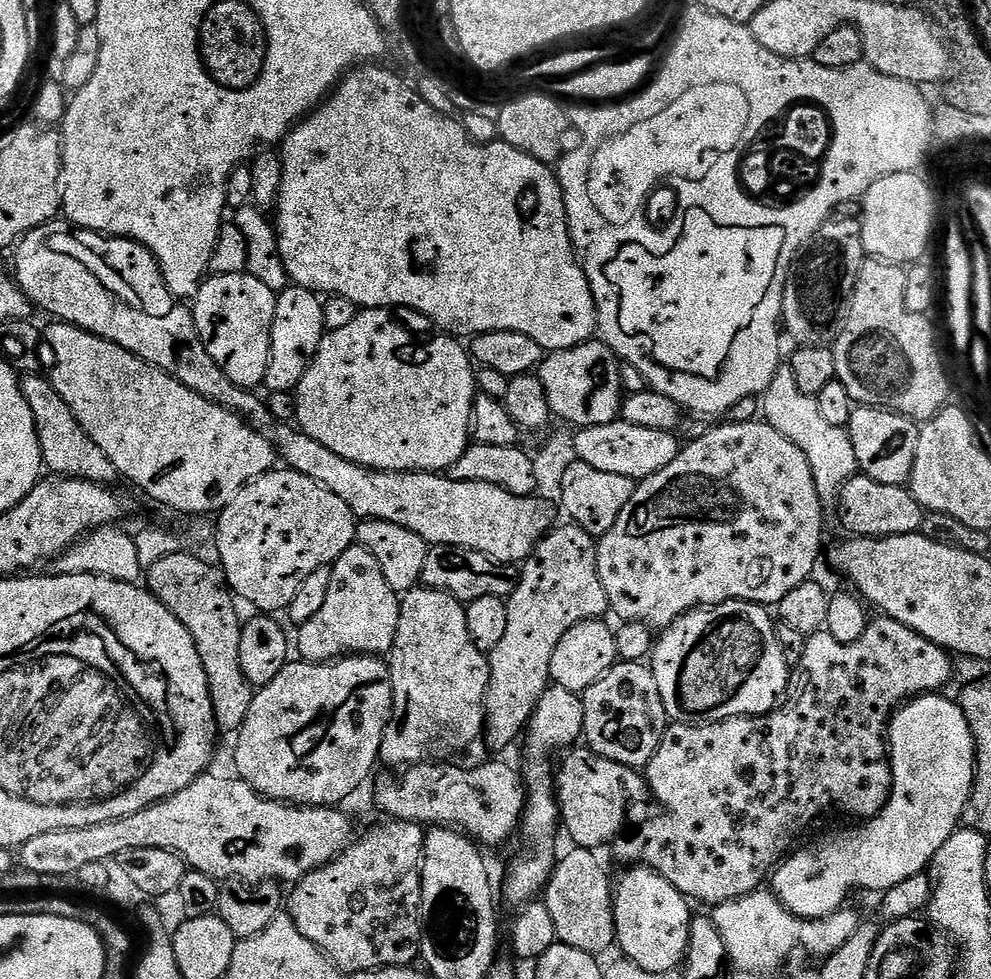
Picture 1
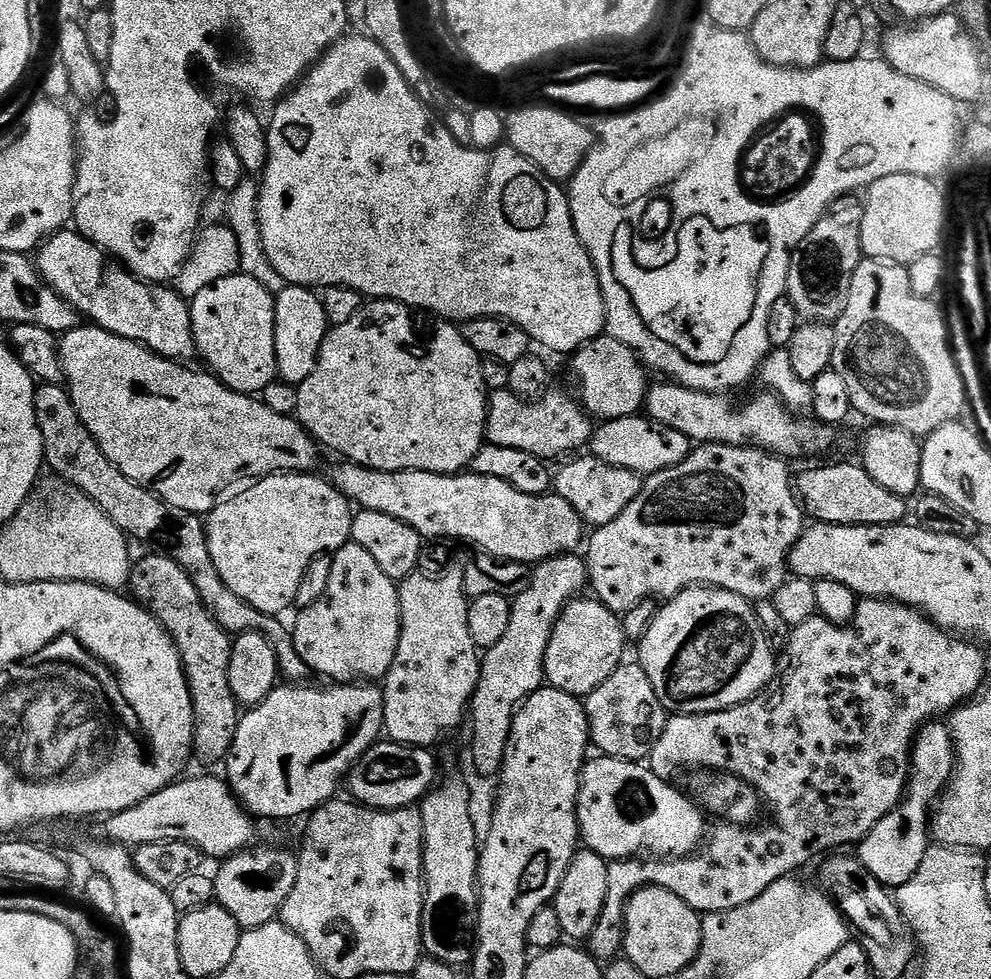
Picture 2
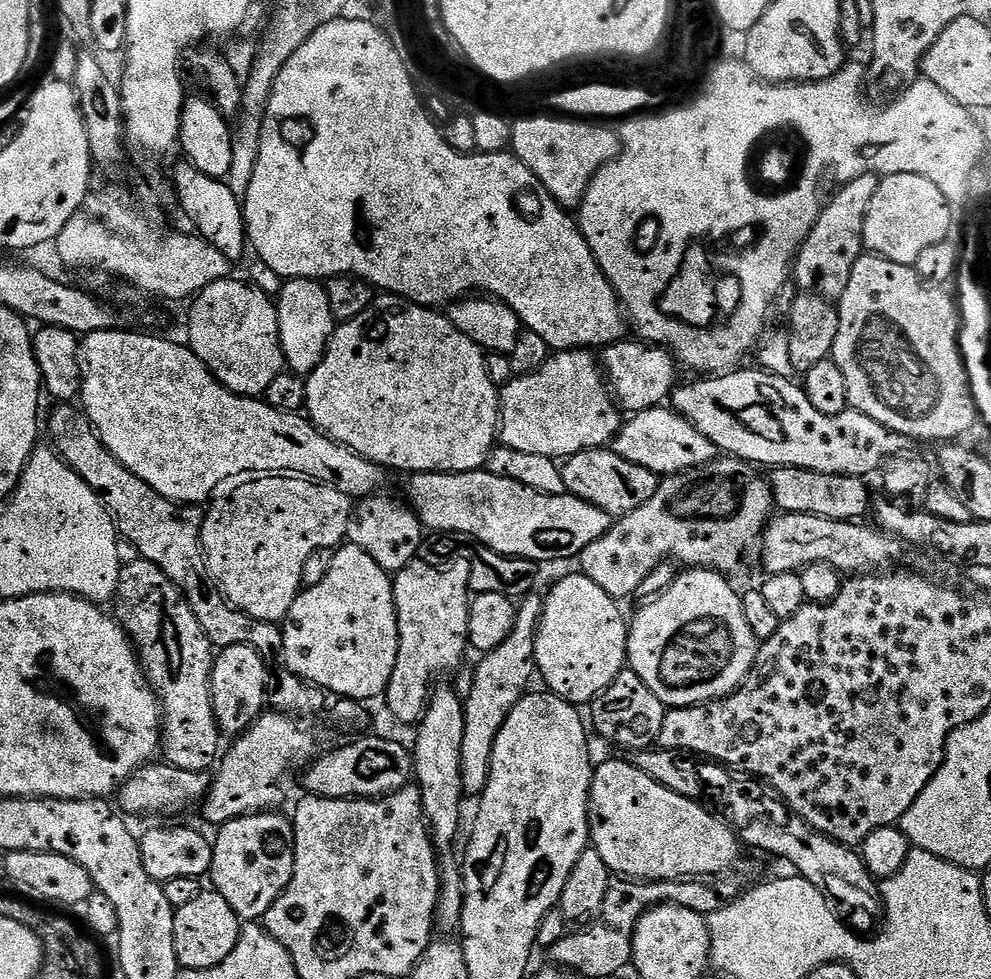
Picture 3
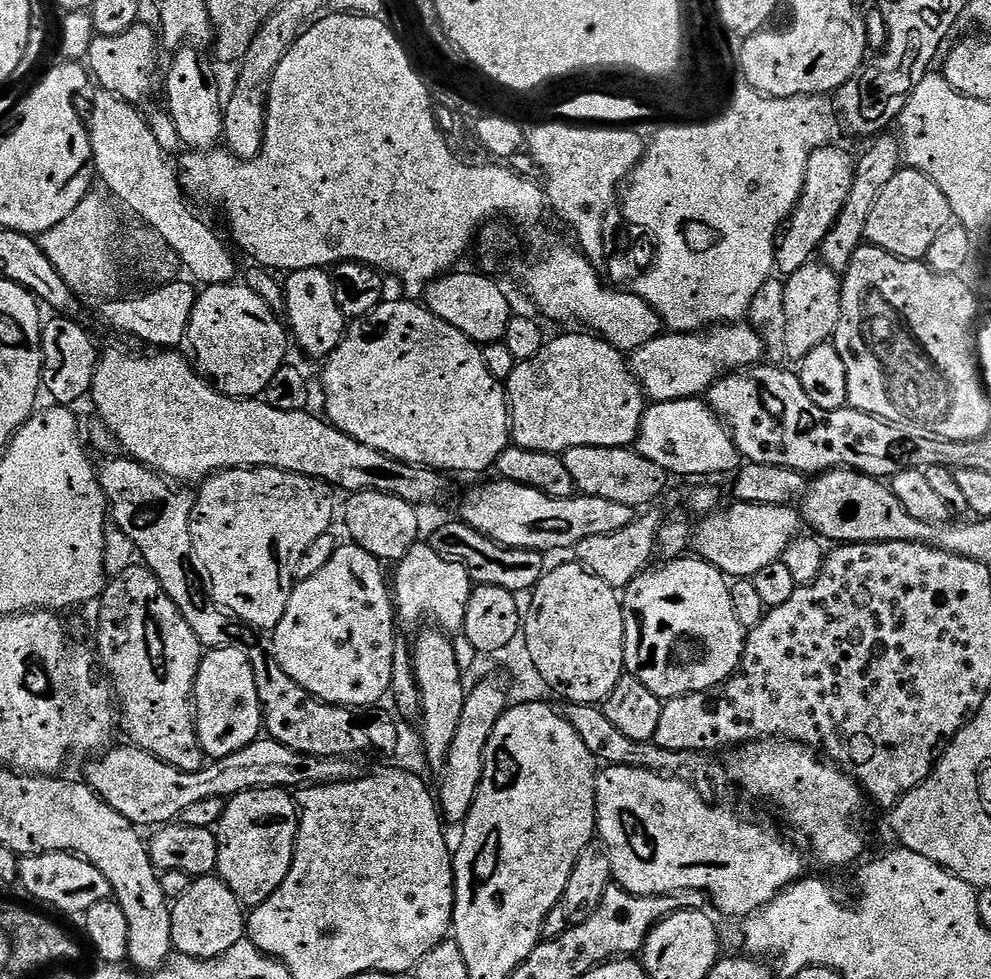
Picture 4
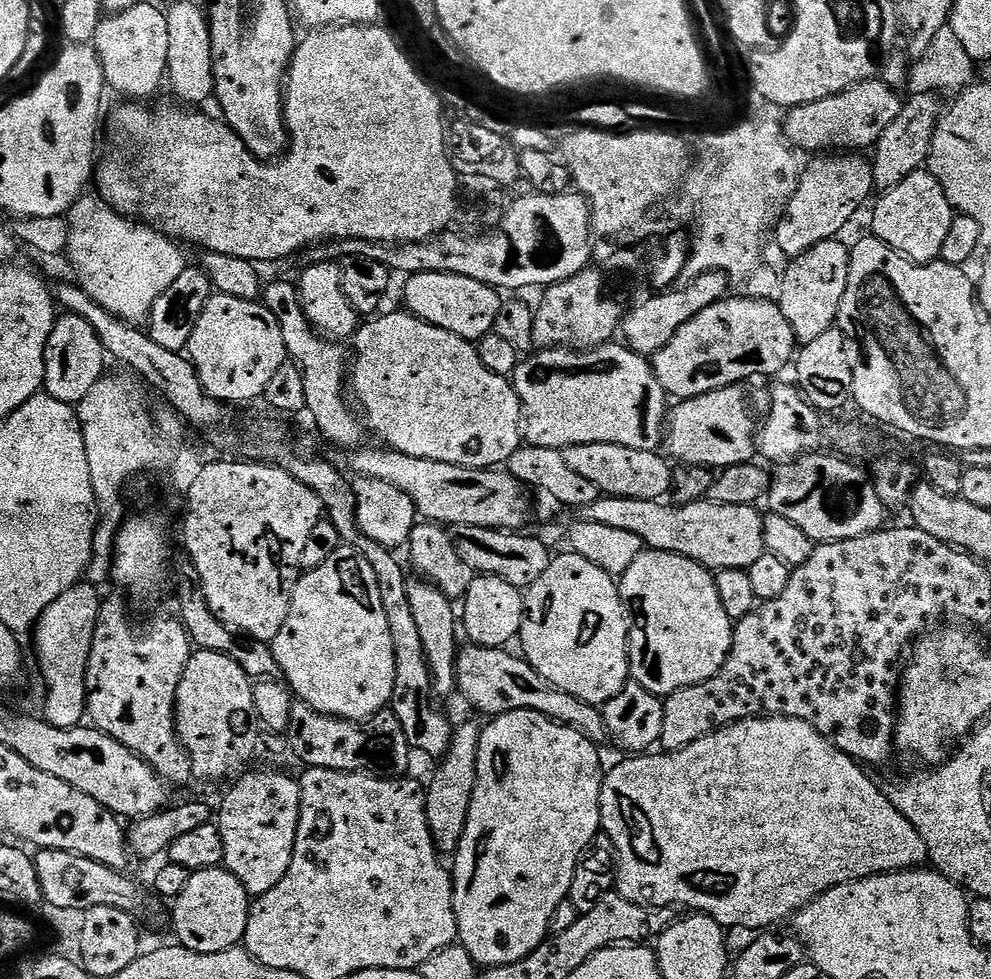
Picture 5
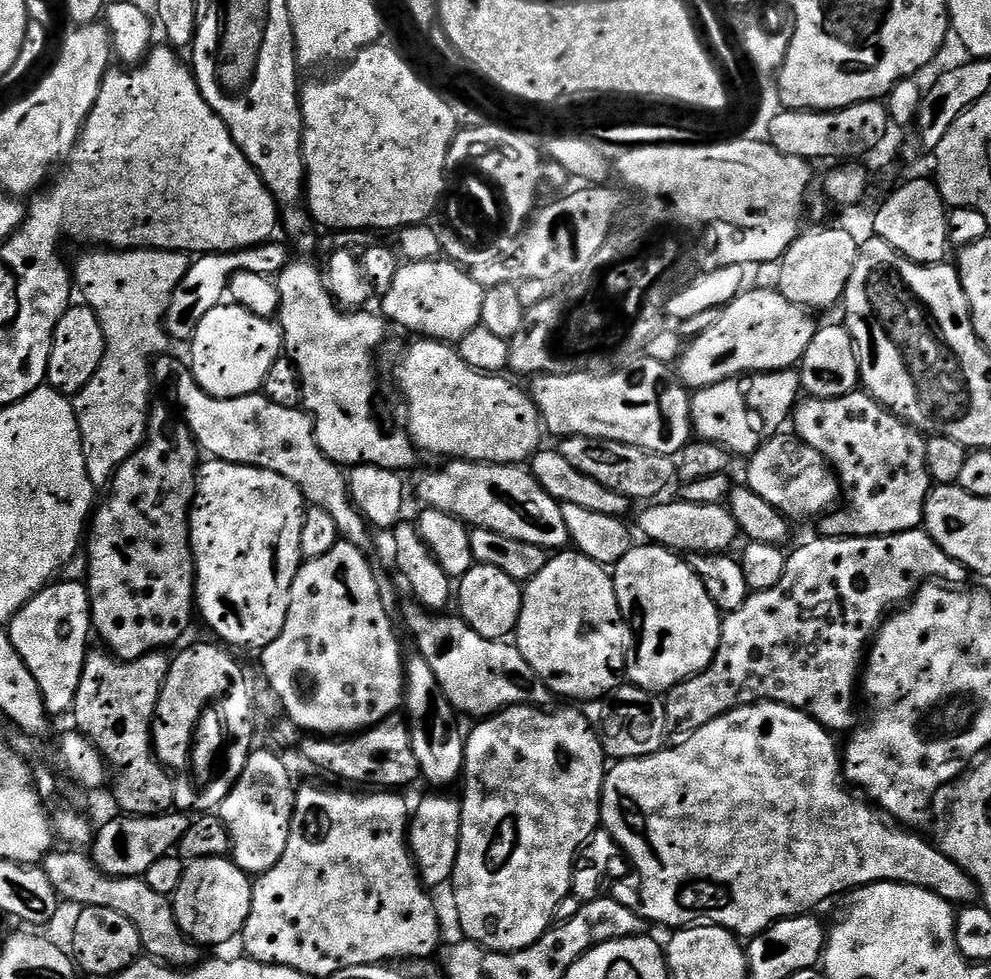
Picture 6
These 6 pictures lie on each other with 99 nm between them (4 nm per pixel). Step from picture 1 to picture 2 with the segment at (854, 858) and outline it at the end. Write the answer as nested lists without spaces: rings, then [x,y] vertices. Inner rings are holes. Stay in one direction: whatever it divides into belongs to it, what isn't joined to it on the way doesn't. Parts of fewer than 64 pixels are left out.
[[[944,722],[925,724],[912,746],[910,779],[900,806],[886,814],[886,818],[882,818],[858,845],[858,859],[880,884],[892,890],[901,888],[920,869],[922,858],[930,847],[930,813],[952,779],[953,767],[954,749],[949,725]]]

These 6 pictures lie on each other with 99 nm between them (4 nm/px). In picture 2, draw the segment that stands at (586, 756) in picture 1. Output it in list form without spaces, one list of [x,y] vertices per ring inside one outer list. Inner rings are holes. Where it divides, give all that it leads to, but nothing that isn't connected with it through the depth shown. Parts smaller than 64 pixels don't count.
[[[603,754],[594,756],[580,772],[576,799],[580,839],[587,851],[597,852],[603,860],[611,862],[636,858],[641,854],[651,854],[656,858],[690,856],[699,849],[706,836],[705,817],[683,791],[680,793],[671,788],[665,777],[657,776],[643,763]],[[632,800],[636,803],[633,820]]]

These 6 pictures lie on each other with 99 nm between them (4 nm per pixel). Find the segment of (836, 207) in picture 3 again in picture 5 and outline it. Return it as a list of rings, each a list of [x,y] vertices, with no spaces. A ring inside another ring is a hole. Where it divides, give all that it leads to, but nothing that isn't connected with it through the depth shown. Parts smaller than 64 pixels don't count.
[[[935,92],[909,95],[901,105],[898,117],[883,131],[882,138],[870,156],[877,189],[887,190],[898,186],[898,182],[910,178],[910,174],[925,167],[928,151],[932,148],[933,130],[944,112],[944,105],[939,98]]]

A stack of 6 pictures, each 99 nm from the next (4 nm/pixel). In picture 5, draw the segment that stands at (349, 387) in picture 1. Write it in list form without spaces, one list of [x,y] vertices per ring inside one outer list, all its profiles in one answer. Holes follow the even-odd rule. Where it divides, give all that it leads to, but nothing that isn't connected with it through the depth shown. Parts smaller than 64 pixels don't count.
[[[407,310],[399,311],[385,311],[361,323],[354,337],[356,361],[350,364],[350,392],[356,395],[355,403],[364,407],[367,427],[372,427],[387,447],[414,458],[463,468],[496,470],[507,465],[510,454],[522,446],[520,399],[511,379],[486,370],[473,341],[450,334],[450,330],[442,330]]]

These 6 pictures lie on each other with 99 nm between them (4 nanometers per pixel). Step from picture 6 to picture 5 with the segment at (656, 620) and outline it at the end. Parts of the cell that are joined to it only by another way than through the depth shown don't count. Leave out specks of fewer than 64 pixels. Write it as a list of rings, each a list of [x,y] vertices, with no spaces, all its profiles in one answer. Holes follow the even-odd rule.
[[[645,550],[630,562],[630,570],[619,577],[620,597],[628,605],[634,619],[628,633],[628,667],[635,683],[655,696],[666,698],[671,692],[682,690],[714,678],[726,662],[732,649],[732,630],[734,622],[722,610],[718,598],[716,577],[703,564],[673,552]]]

